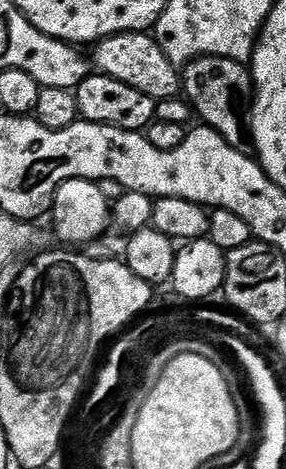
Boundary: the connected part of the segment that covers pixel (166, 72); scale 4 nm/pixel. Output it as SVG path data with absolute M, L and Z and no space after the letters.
M127 31L102 39L95 44L90 59L95 70L101 75L114 77L114 81L123 81L130 89L138 89L138 93L146 93L146 97L154 100L175 99L182 91L182 71L162 53L155 38L142 31Z

